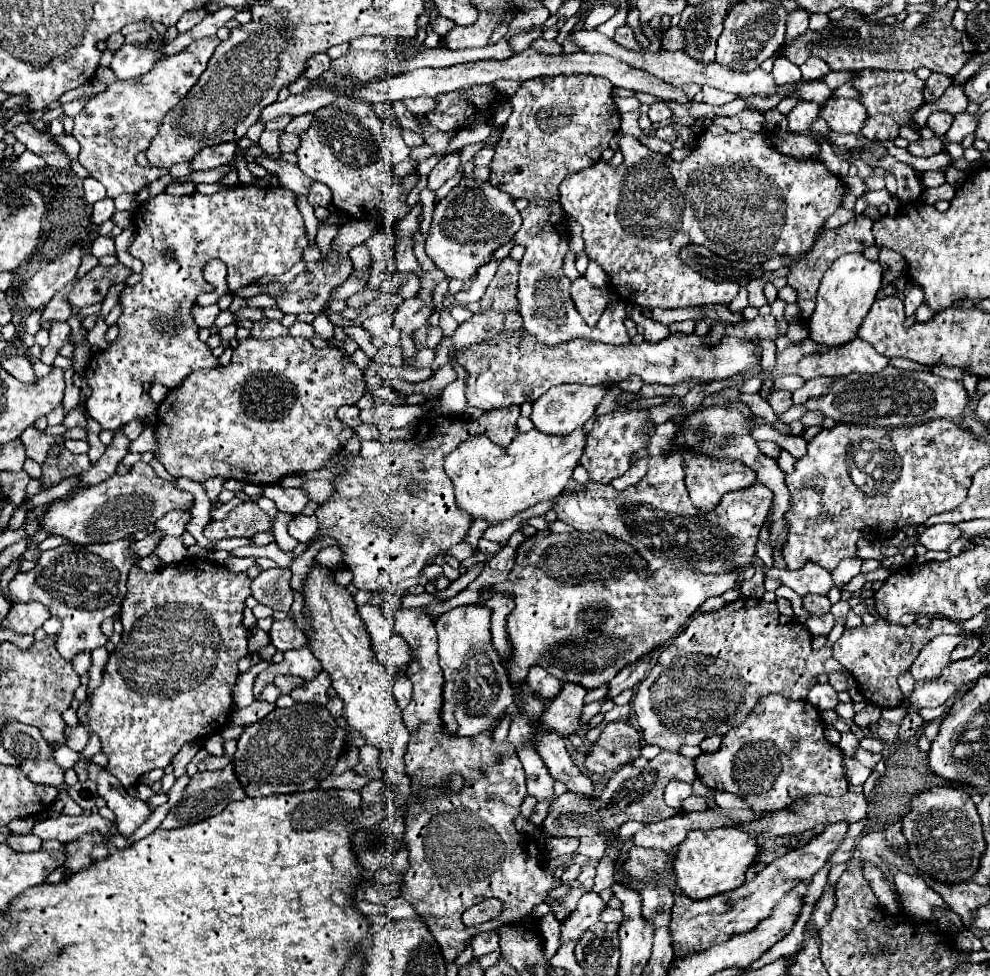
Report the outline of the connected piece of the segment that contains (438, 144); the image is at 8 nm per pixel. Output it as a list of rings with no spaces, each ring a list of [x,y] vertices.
[[[416,115],[417,119],[420,120],[422,125],[424,126],[423,138],[426,141],[426,145],[430,145],[432,149],[434,149],[434,155],[438,155],[438,157],[442,157],[442,153],[448,149],[448,145],[450,145],[450,141],[454,139],[457,135],[456,131],[440,131],[435,126],[428,123],[427,119]]]

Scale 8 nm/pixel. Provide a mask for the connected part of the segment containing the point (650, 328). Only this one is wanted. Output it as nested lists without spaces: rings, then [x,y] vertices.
[[[628,305],[628,317],[632,317],[632,319],[638,323],[638,327],[644,329],[646,341],[656,343],[656,341],[662,341],[666,335],[670,335],[670,329],[668,329],[666,325],[662,325],[662,323],[650,319],[650,317],[646,317],[646,315],[642,315],[640,307],[636,307],[636,305]]]

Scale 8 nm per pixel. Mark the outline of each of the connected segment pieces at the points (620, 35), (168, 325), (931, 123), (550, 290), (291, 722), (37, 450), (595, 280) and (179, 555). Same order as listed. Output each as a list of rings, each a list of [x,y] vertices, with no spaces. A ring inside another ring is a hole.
[[[622,25],[620,29],[616,29],[614,41],[616,41],[620,47],[626,47],[626,49],[634,49],[634,51],[638,51],[638,49],[640,49],[640,45],[634,41],[632,29],[630,29],[628,25]]]
[[[240,185],[226,191],[218,191],[214,195],[192,193],[184,197],[174,197],[168,193],[156,195],[152,201],[144,201],[144,205],[134,213],[136,237],[130,245],[130,253],[144,263],[142,281],[126,287],[120,293],[122,317],[118,319],[120,335],[118,339],[100,353],[94,353],[84,371],[86,381],[92,389],[86,411],[92,419],[96,419],[102,429],[118,429],[128,421],[140,417],[156,421],[156,403],[142,389],[142,383],[162,383],[166,387],[176,387],[184,377],[188,377],[196,369],[208,367],[208,345],[198,339],[198,325],[190,315],[190,307],[194,305],[200,293],[214,291],[214,285],[206,283],[202,277],[202,267],[210,259],[220,259],[228,267],[226,285],[228,291],[234,293],[240,287],[246,287],[258,281],[264,275],[282,275],[294,263],[302,259],[302,251],[296,247],[296,239],[306,231],[302,215],[296,207],[294,193],[284,187],[254,187]],[[170,247],[176,251],[174,259],[166,259],[162,253]]]
[[[934,111],[934,113],[928,117],[926,125],[936,133],[936,137],[942,137],[942,135],[946,135],[946,131],[950,129],[952,119],[954,119],[954,117],[952,117],[948,111]]]
[[[560,203],[546,207],[528,205],[522,211],[524,225],[516,233],[516,243],[526,247],[524,259],[520,261],[520,279],[518,279],[518,301],[520,315],[524,319],[524,329],[536,335],[536,341],[542,345],[558,345],[570,341],[572,337],[588,337],[592,341],[602,341],[610,345],[628,345],[628,331],[624,325],[626,305],[614,303],[600,317],[600,331],[584,325],[584,319],[576,313],[570,299],[570,279],[562,273],[564,253],[568,251],[568,237],[564,237],[564,223]]]
[[[292,705],[286,709],[274,709],[270,715],[260,719],[258,723],[244,729],[238,739],[238,751],[234,753],[234,769],[244,785],[248,797],[264,797],[264,795],[280,795],[280,793],[296,793],[316,789],[322,779],[332,773],[338,757],[346,749],[346,731],[336,725],[336,719],[322,705]]]
[[[30,425],[22,435],[20,435],[24,447],[26,447],[26,455],[38,463],[44,463],[44,455],[48,453],[50,445],[53,443],[64,443],[65,440],[61,436],[52,436],[44,431],[40,431],[36,425]]]
[[[590,261],[590,263],[588,263],[588,269],[586,269],[584,277],[586,277],[592,285],[598,285],[598,287],[608,283],[608,275],[600,269],[600,265],[598,265],[596,261]]]
[[[162,537],[152,551],[164,565],[180,563],[186,559],[186,547],[182,545],[180,537]]]

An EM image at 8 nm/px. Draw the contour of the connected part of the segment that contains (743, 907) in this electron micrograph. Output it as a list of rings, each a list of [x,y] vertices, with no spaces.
[[[828,825],[820,835],[816,835],[806,847],[790,851],[788,855],[770,863],[764,871],[756,873],[754,879],[740,885],[732,893],[724,893],[720,897],[708,897],[708,901],[692,901],[684,895],[676,895],[676,909],[672,911],[672,941],[676,941],[676,953],[688,953],[688,949],[708,949],[708,945],[716,945],[716,941],[726,941],[732,933],[742,933],[758,925],[768,913],[772,905],[788,891],[796,887],[796,883],[810,883],[812,875],[822,869],[826,859],[836,851],[846,835],[848,825]]]

